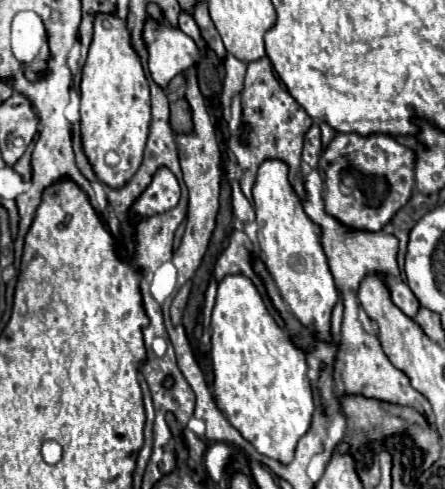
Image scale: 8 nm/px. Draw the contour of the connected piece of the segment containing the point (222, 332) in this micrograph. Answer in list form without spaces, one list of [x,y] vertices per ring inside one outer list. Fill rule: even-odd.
[[[227,275],[221,283],[219,283],[219,289],[217,289],[217,303],[215,303],[215,309],[213,309],[213,317],[211,317],[211,359],[213,359],[213,375],[215,375],[215,381],[213,381],[213,397],[215,397],[215,403],[217,407],[221,409],[221,413],[227,417],[227,421],[265,457],[271,457],[283,465],[291,463],[293,459],[293,453],[295,453],[295,447],[297,447],[297,441],[307,433],[309,425],[311,425],[311,415],[313,415],[313,393],[311,393],[311,385],[309,385],[309,377],[307,377],[307,361],[305,361],[305,353],[299,351],[289,339],[287,339],[287,333],[275,323],[275,319],[271,317],[271,313],[267,311],[259,291],[255,289],[255,285],[243,277],[243,275]]]

